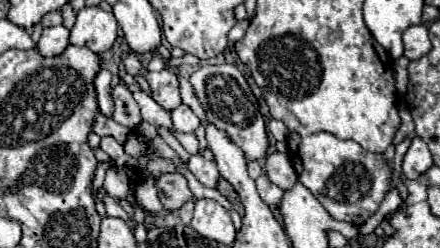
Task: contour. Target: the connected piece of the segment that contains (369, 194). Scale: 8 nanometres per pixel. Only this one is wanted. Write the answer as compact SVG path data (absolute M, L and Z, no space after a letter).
M291 133L289 159L299 183L303 183L337 221L347 221L357 227L363 225L377 213L381 201L391 191L391 167L383 155L367 153L355 141L341 141L331 133L313 133L307 137Z

